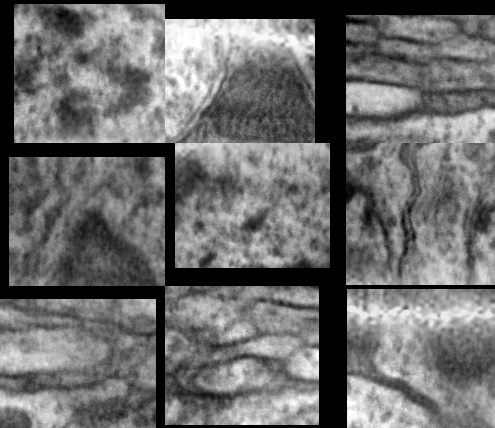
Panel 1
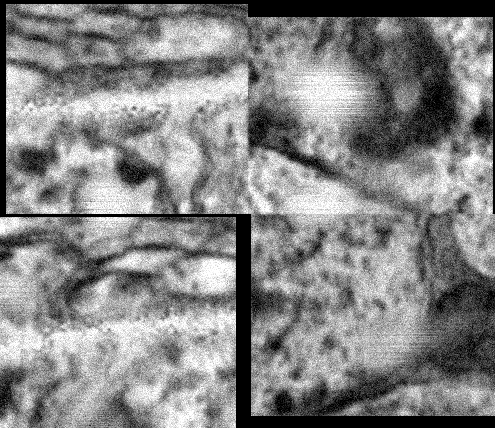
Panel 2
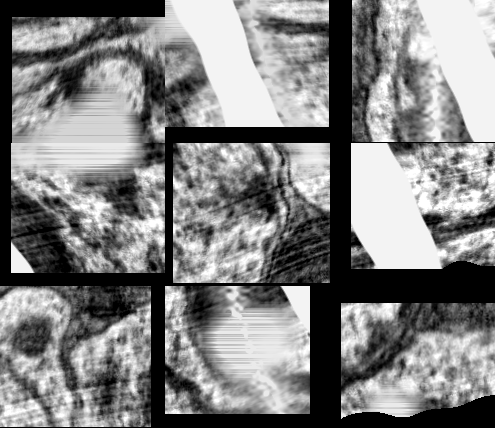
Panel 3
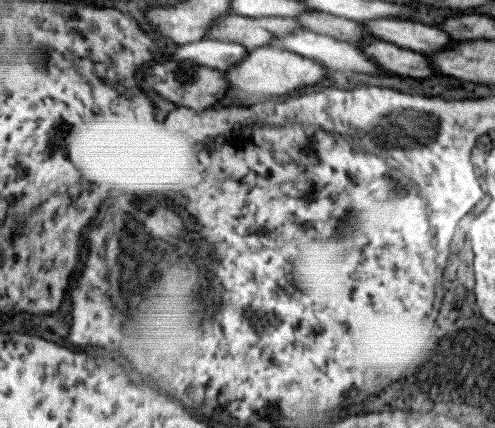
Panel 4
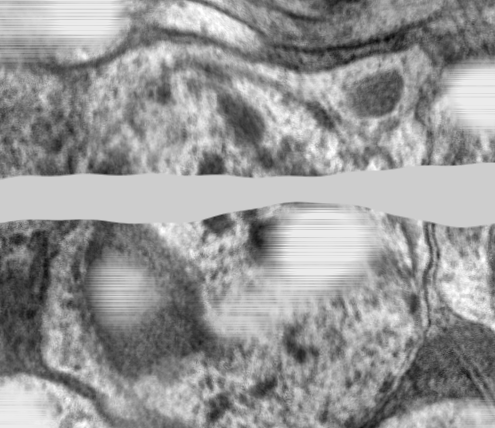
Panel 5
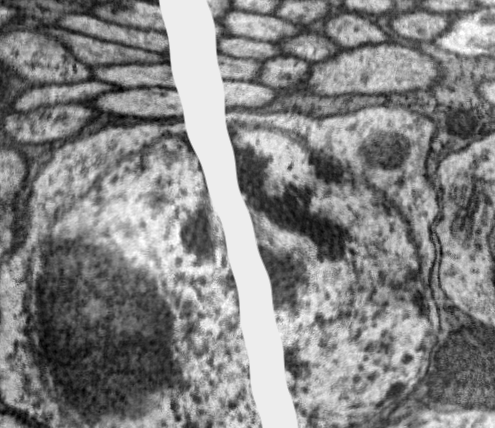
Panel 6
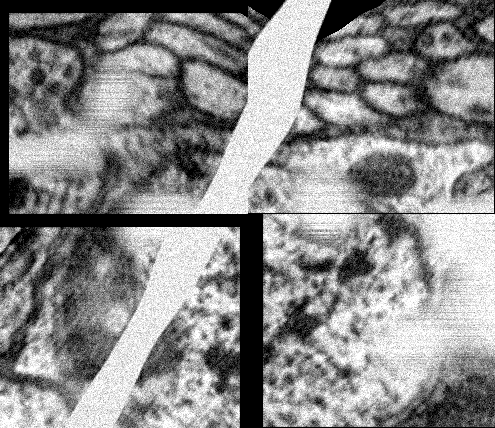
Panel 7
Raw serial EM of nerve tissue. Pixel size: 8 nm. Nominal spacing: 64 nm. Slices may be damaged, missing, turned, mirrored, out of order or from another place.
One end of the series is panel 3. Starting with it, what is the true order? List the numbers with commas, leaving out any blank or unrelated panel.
3, 6, 5, 1, 2, 4, 7

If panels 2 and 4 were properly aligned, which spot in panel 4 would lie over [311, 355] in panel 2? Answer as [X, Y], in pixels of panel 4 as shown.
[305, 371]

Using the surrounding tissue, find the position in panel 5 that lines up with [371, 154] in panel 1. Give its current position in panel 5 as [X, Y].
[388, 116]

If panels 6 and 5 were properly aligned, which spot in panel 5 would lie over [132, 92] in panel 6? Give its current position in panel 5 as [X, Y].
[151, 3]

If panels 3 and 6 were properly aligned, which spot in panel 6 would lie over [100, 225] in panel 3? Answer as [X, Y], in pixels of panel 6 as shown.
[218, 329]

